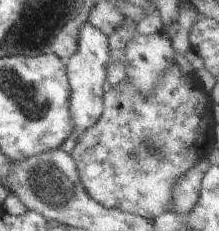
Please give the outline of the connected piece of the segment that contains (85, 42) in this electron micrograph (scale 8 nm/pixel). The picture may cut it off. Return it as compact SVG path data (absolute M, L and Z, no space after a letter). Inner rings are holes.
M90 21L82 23L79 29L79 42L76 53L67 62L67 77L71 87L70 94L70 115L72 115L72 125L74 131L82 135L88 127L96 123L103 112L102 84L106 81L106 67L110 61L108 49L108 37L97 27L94 27Z

